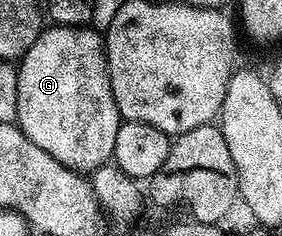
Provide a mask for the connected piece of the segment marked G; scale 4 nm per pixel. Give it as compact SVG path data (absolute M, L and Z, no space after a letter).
M47 27L32 42L32 50L23 54L18 69L18 119L22 133L40 150L52 154L56 162L73 172L92 174L101 164L113 157L116 146L116 130L120 123L118 107L112 98L110 75L106 65L106 41L101 31L93 27Z

